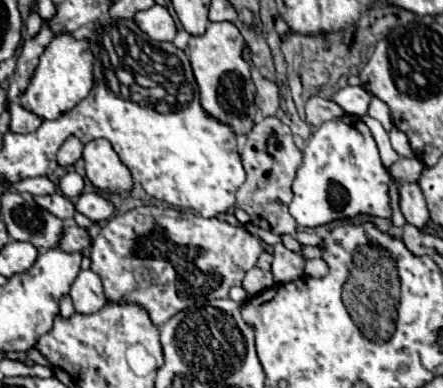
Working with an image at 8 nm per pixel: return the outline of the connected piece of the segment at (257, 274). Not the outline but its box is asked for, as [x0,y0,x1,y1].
[243,267,275,297]

